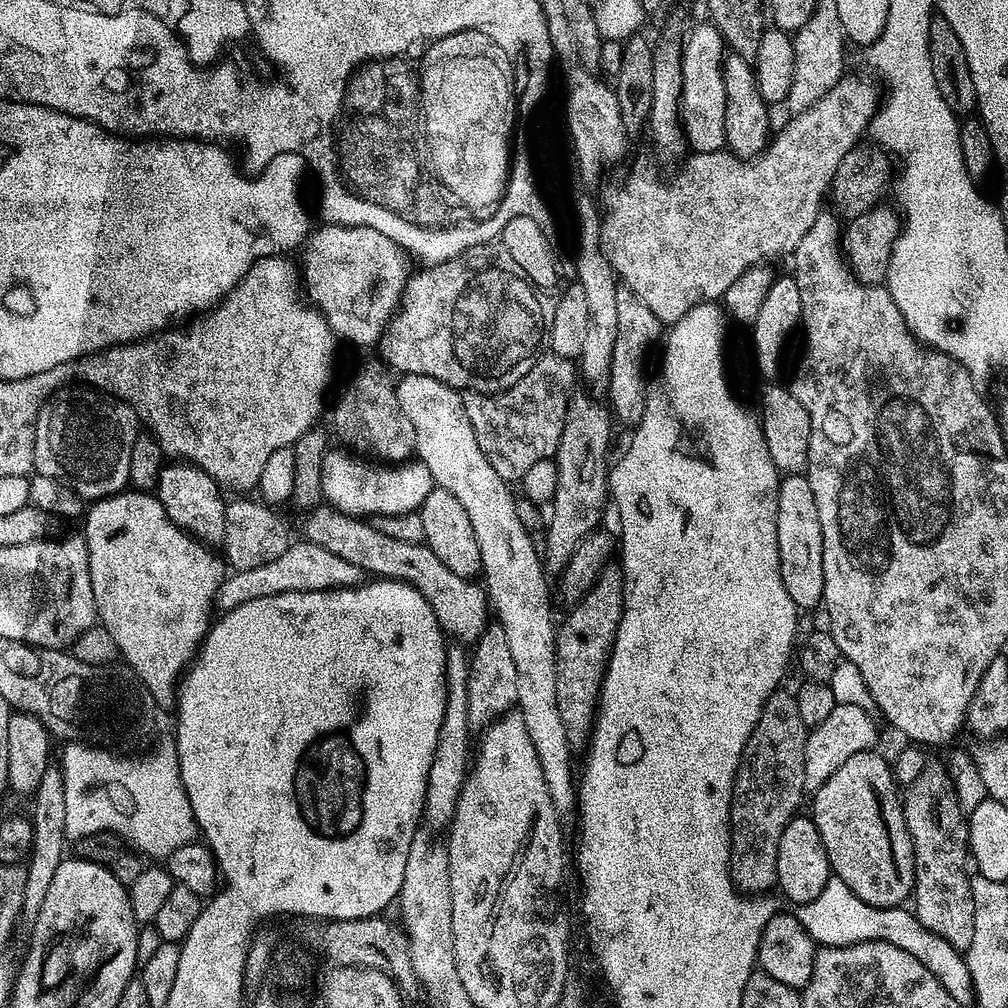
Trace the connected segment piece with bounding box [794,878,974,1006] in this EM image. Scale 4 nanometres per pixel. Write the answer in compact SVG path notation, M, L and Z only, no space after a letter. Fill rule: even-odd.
M830 878L826 882L822 894L818 894L818 898L814 898L814 902L799 905L795 909L794 915L800 919L802 926L810 934L810 938L815 940L817 945L826 948L850 946L867 940L881 940L914 954L914 958L918 958L918 962L922 962L922 966L926 966L926 970L930 970L930 974L934 974L934 978L938 978L938 982L942 982L946 994L950 994L950 998L954 998L954 1002L958 1002L962 1006L971 1005L974 993L965 953L959 948L950 946L950 942L946 942L946 938L942 938L931 932L926 926L922 926L915 911L908 909L907 912L906 909L907 907L904 906L894 908L870 906L866 902L862 902L862 898L858 898L858 894L854 894L854 890L850 890L850 886L846 886L846 882Z

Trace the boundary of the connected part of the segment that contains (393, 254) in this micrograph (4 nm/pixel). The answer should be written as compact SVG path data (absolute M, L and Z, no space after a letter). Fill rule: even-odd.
M321 223L319 227L320 229L317 232L315 229L302 244L302 249L304 248L304 264L302 260L303 291L306 293L307 299L326 318L328 327L336 333L341 341L349 340L352 344L361 344L362 347L370 347L371 349L379 343L382 334L388 328L388 321L391 320L396 309L400 307L400 299L404 296L404 288L408 284L408 277L410 275L410 269L408 269L408 260L410 261L409 253L401 248L396 241L392 240L388 234L378 234L378 230L370 230L370 226L354 226L351 228L350 226L342 226L341 224Z

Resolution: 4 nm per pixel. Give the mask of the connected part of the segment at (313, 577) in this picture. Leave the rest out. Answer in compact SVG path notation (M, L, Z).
M300 538L298 542L289 543L288 549L271 562L263 566L254 566L250 570L233 571L225 575L222 586L214 601L217 613L223 614L242 606L242 602L254 602L254 598L270 598L274 594L287 592L326 592L334 588L355 588L361 583L362 571L354 562L348 562L322 546Z

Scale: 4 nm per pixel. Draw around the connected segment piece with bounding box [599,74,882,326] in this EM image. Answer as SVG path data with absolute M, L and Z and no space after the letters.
M845 74L838 81L833 89L825 94L820 100L814 102L806 110L795 113L791 117L793 119L781 130L780 133L773 135L768 141L768 147L764 149L760 155L754 157L753 160L742 160L734 155L733 152L721 150L719 152L692 152L679 165L680 168L673 174L669 180L660 180L660 176L656 173L656 168L652 164L636 164L628 172L628 177L621 184L608 184L604 188L604 193L600 196L599 207L602 209L600 221L600 245L604 251L604 256L608 259L609 266L616 273L619 283L623 285L627 291L634 293L642 303L650 308L654 315L660 319L661 325L671 326L688 313L695 304L703 304L705 302L716 302L723 297L724 291L730 286L730 282L734 282L734 278L738 278L738 274L742 274L746 270L763 265L765 262L772 262L775 256L791 254L795 252L798 242L802 242L802 238L806 235L806 230L810 230L810 226L814 226L814 218L818 218L822 211L822 205L825 203L826 197L829 195L832 187L832 179L838 170L838 162L842 162L842 158L846 158L846 154L851 148L857 147L861 143L860 135L869 131L872 119L876 117L876 110L882 103L881 93L876 93L876 88L868 80L863 80L860 76L851 76Z

